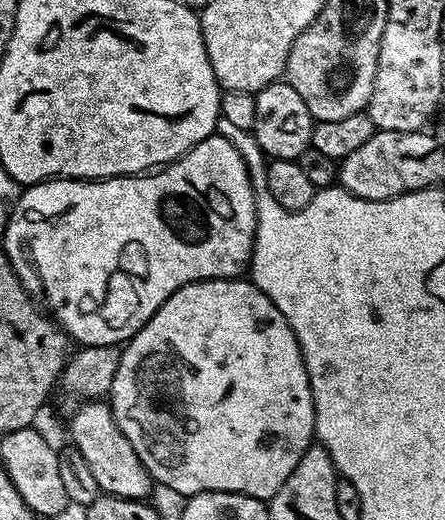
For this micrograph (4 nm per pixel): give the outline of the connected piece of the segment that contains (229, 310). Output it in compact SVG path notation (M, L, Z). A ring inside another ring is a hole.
M218 279L217 281L195 281L170 295L162 307L149 319L140 330L128 338L123 346L118 375L114 375L110 408L116 426L130 439L130 447L142 459L146 471L157 486L165 485L176 493L191 495L194 493L241 493L247 497L257 497L262 502L269 502L272 496L290 479L298 459L314 443L316 431L316 412L312 402L312 388L306 371L304 356L300 350L294 331L286 323L282 311L248 279Z

